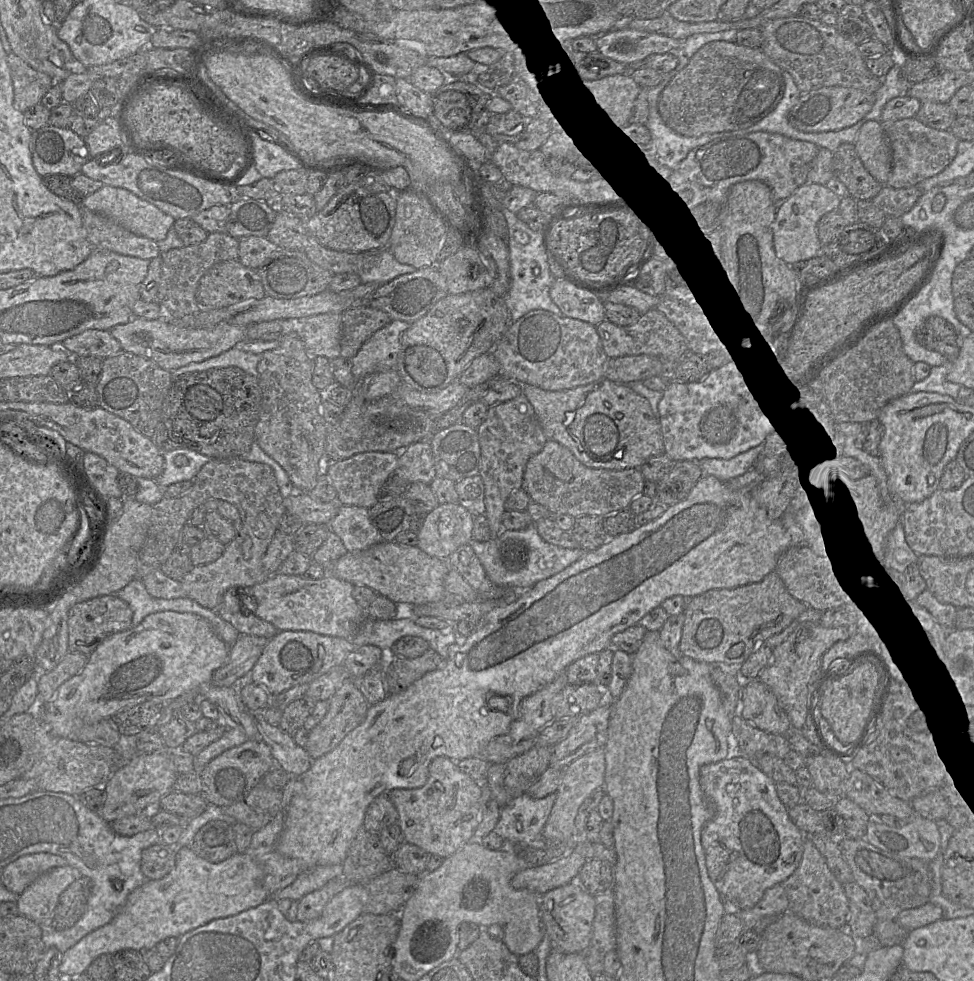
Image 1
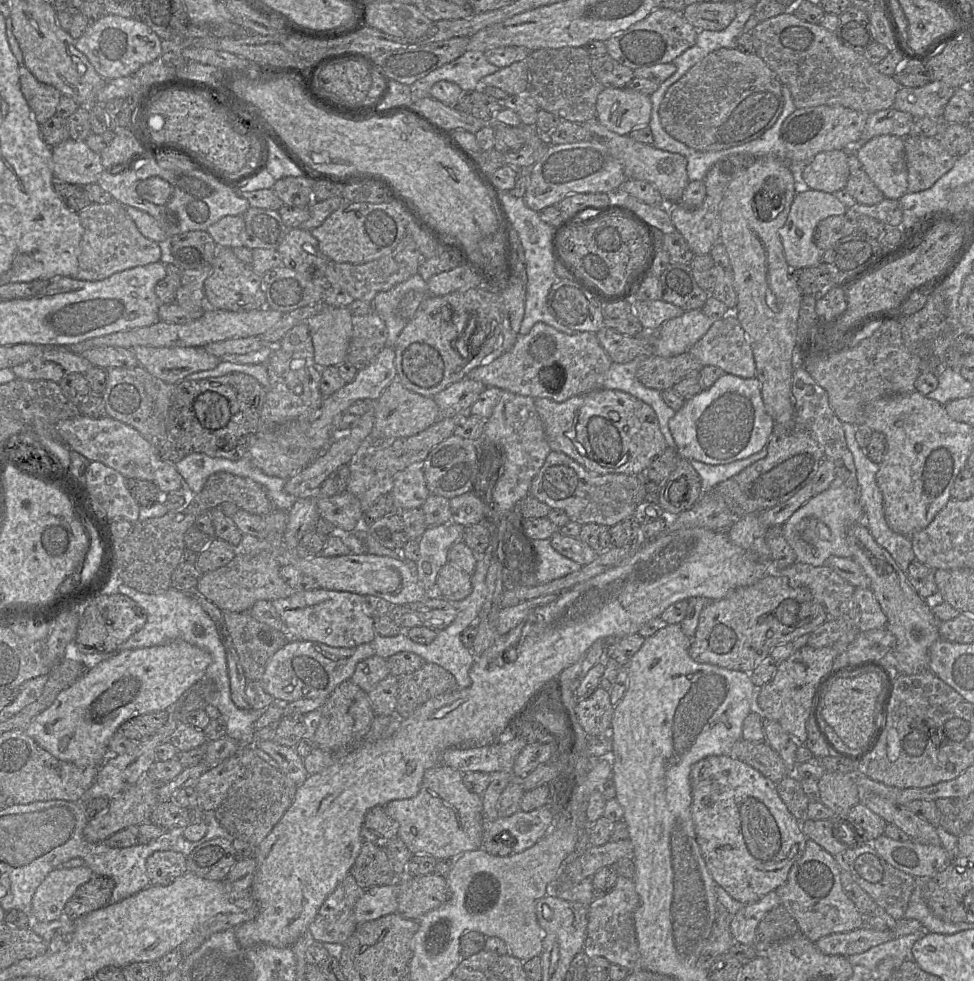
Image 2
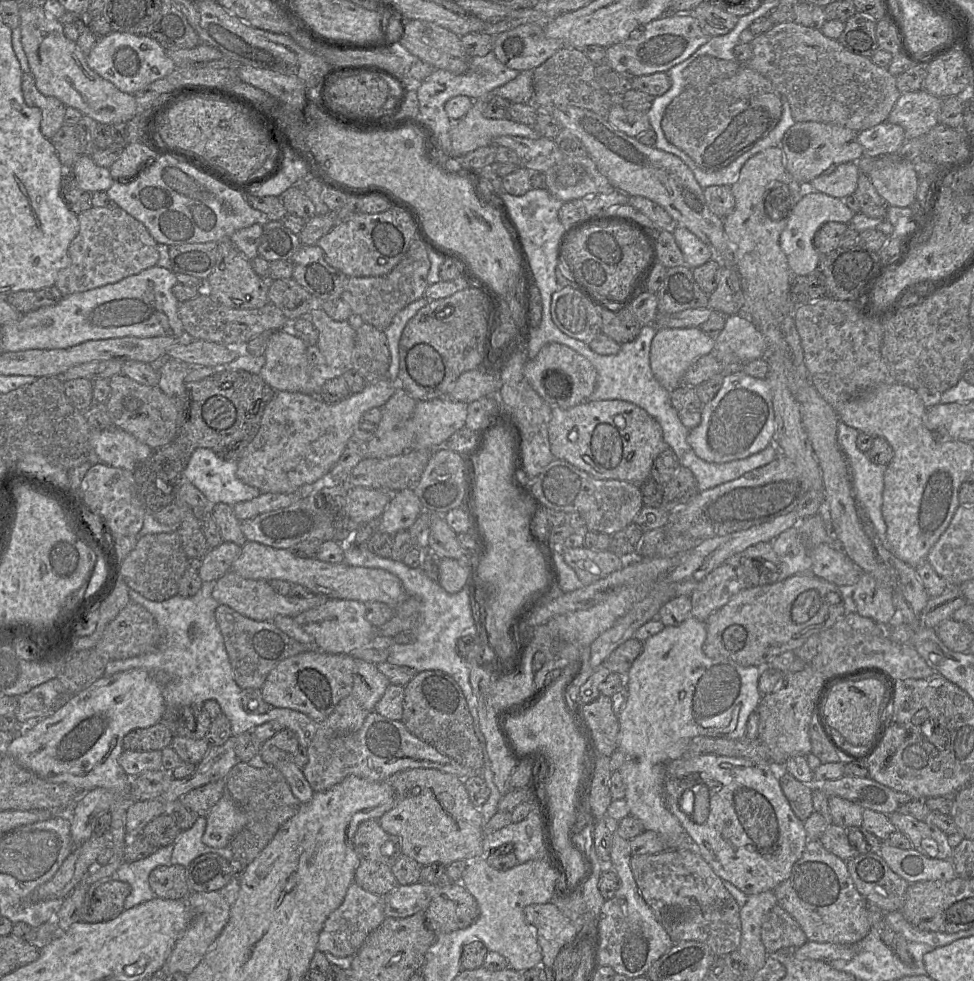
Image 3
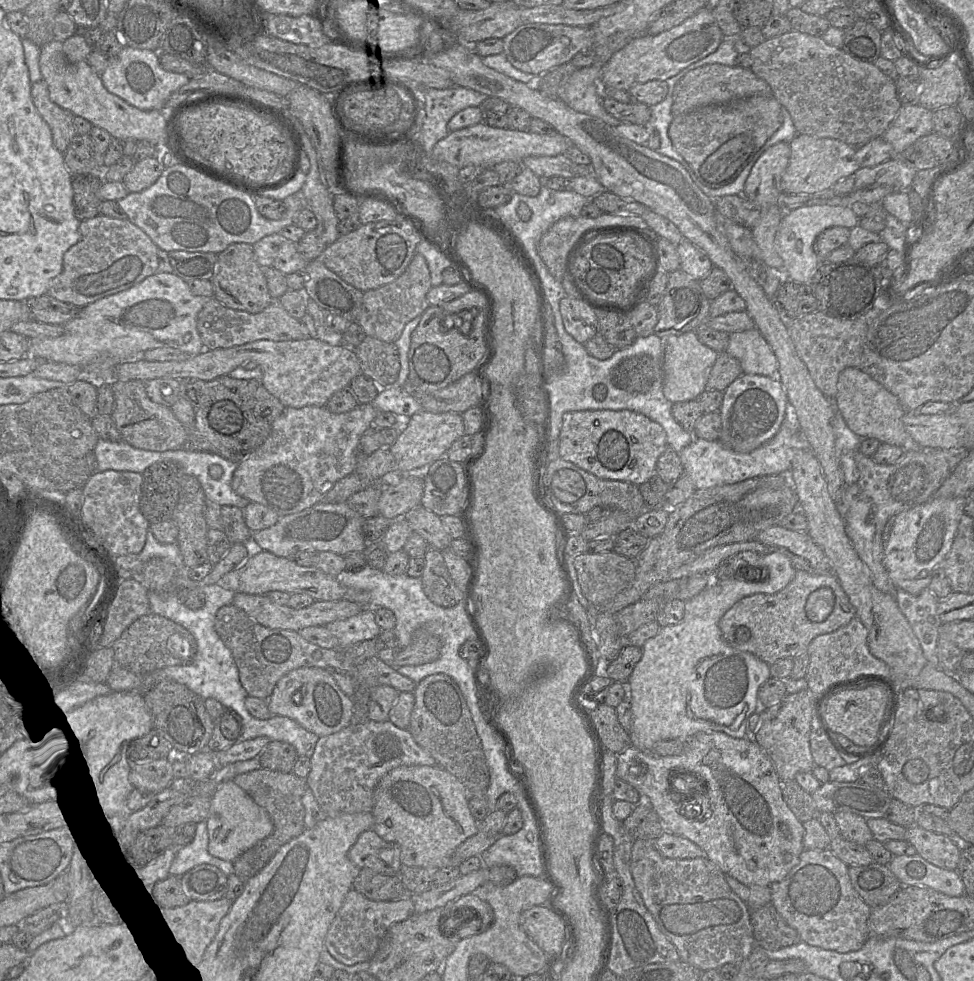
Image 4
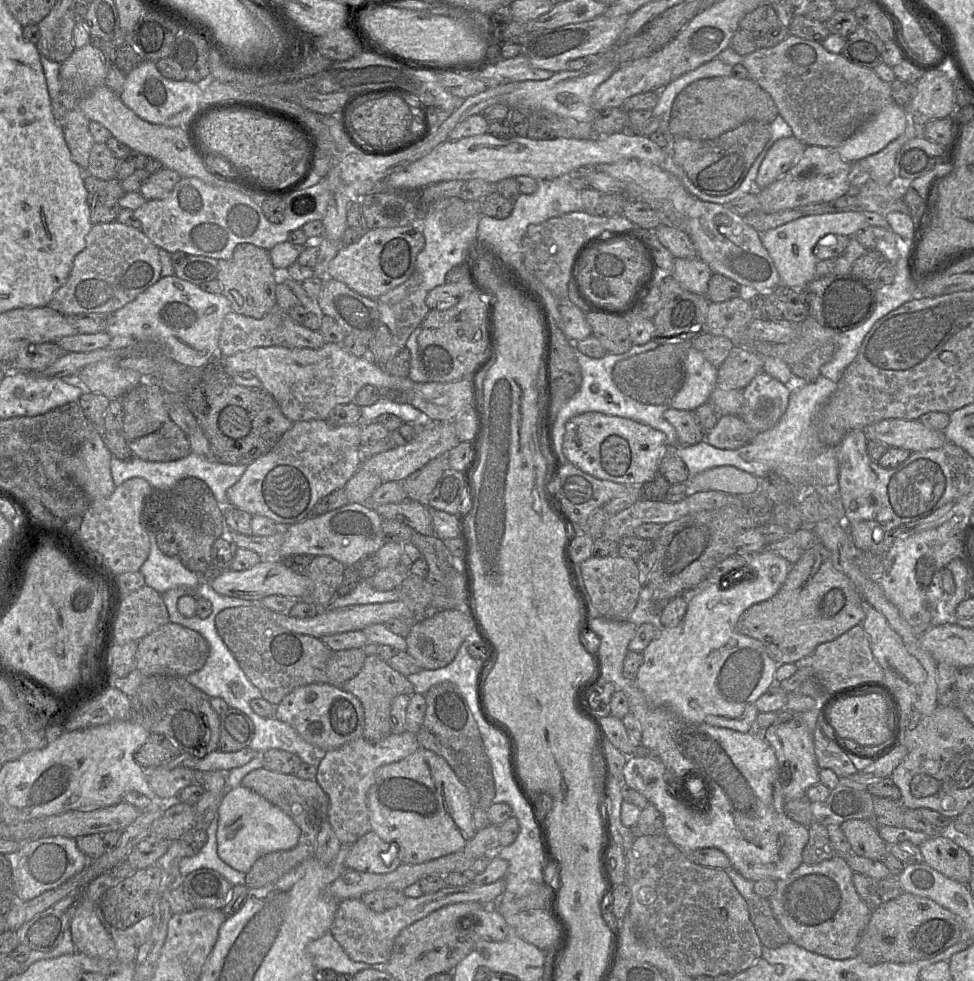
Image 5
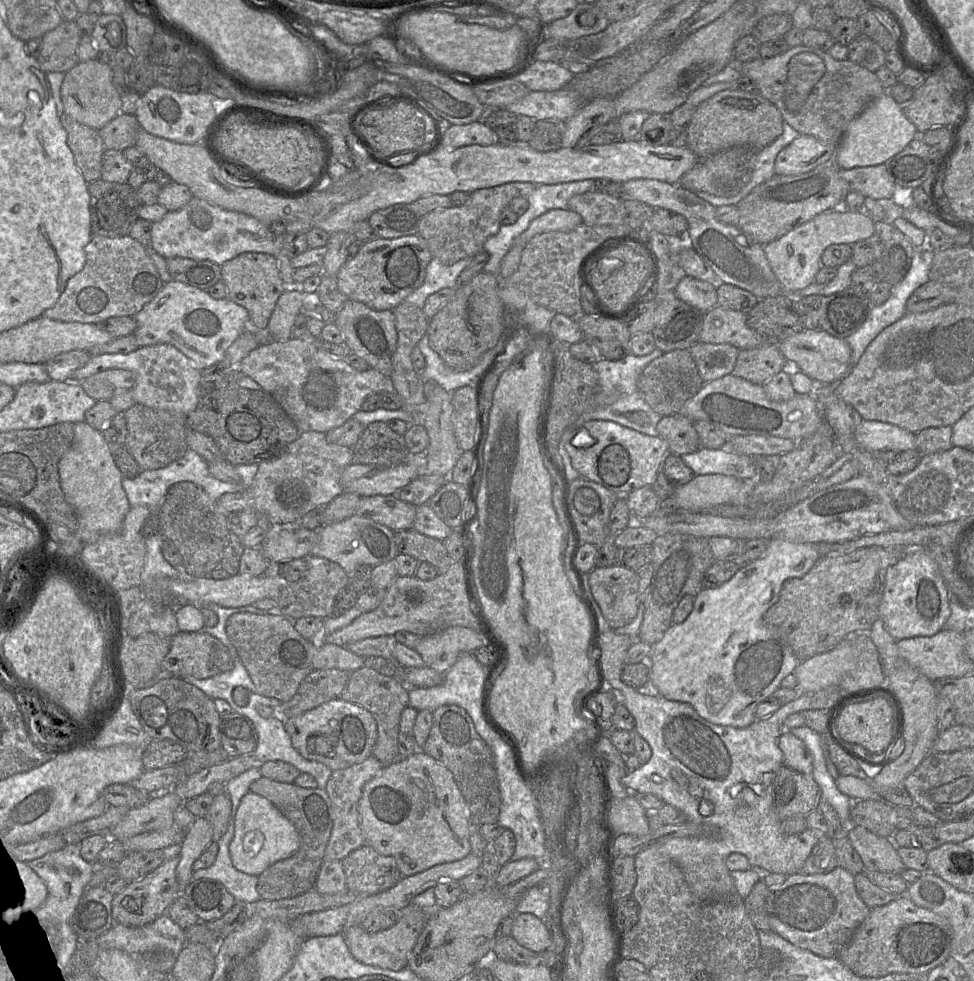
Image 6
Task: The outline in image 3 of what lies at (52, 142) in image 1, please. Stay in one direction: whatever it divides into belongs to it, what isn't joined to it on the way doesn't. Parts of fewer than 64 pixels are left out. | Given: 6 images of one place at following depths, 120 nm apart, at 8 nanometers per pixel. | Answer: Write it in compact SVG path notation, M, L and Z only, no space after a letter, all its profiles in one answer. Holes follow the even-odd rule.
M87 154L80 155L73 166L66 170L74 175L81 189L90 193L106 192L114 182L109 169L95 164Z

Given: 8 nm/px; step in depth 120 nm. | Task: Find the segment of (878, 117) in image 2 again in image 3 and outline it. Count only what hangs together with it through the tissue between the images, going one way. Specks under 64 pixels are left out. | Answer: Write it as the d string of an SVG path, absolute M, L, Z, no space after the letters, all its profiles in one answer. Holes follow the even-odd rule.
M889 121L859 132L859 142L866 158L877 158L897 152L906 141L904 129Z

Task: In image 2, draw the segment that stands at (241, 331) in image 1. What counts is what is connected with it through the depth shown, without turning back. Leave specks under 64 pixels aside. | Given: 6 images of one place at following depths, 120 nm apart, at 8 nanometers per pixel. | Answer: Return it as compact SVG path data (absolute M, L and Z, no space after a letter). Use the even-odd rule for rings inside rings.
M202 346L193 347L149 347L132 348L138 364L162 381L176 385L191 373L216 367L221 359L208 353Z

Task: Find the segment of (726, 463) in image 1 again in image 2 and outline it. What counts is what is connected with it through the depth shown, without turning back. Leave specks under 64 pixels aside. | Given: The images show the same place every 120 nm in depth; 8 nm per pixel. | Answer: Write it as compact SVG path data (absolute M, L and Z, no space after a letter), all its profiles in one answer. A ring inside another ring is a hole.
M767 444L761 451L741 460L737 460L728 464L713 465L703 463L697 460L689 460L694 469L700 475L702 491L707 492L713 490L718 484L739 474L745 468L753 463L766 457L768 453Z

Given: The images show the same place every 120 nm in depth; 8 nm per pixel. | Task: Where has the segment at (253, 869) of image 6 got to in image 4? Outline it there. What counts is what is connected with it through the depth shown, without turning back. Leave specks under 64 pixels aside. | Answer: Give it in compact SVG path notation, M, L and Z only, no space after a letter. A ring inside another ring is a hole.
M232 780L225 781L217 787L211 799L206 822L209 853L230 862L234 862L242 853L268 837L273 831L273 823L267 811Z

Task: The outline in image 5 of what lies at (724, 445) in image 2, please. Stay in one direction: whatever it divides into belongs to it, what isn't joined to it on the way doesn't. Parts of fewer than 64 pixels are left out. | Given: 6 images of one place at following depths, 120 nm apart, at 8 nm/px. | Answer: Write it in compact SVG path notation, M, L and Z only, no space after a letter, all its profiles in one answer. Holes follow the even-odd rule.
M762 372L742 390L744 403L739 417L757 433L774 427L786 412L792 386Z

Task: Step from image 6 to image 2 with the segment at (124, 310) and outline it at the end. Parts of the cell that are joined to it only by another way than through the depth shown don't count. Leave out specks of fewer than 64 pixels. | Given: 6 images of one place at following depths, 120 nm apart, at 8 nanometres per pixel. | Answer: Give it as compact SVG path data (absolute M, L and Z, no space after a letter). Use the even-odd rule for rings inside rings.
M115 200L105 204L91 203L78 212L78 216L83 235L78 268L71 277L85 281L103 280L114 273L160 261L158 243L142 235L121 203Z

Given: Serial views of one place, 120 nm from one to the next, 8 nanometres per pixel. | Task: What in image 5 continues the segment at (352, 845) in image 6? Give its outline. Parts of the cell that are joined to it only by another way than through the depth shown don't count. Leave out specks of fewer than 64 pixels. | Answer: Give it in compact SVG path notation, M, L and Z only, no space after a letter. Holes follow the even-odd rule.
M404 731L400 734L391 733L376 743L360 737L339 748L326 751L317 767L315 781L329 798L328 821L342 845L353 845L371 830L367 795L376 771L384 765L408 757L419 748L416 734Z

